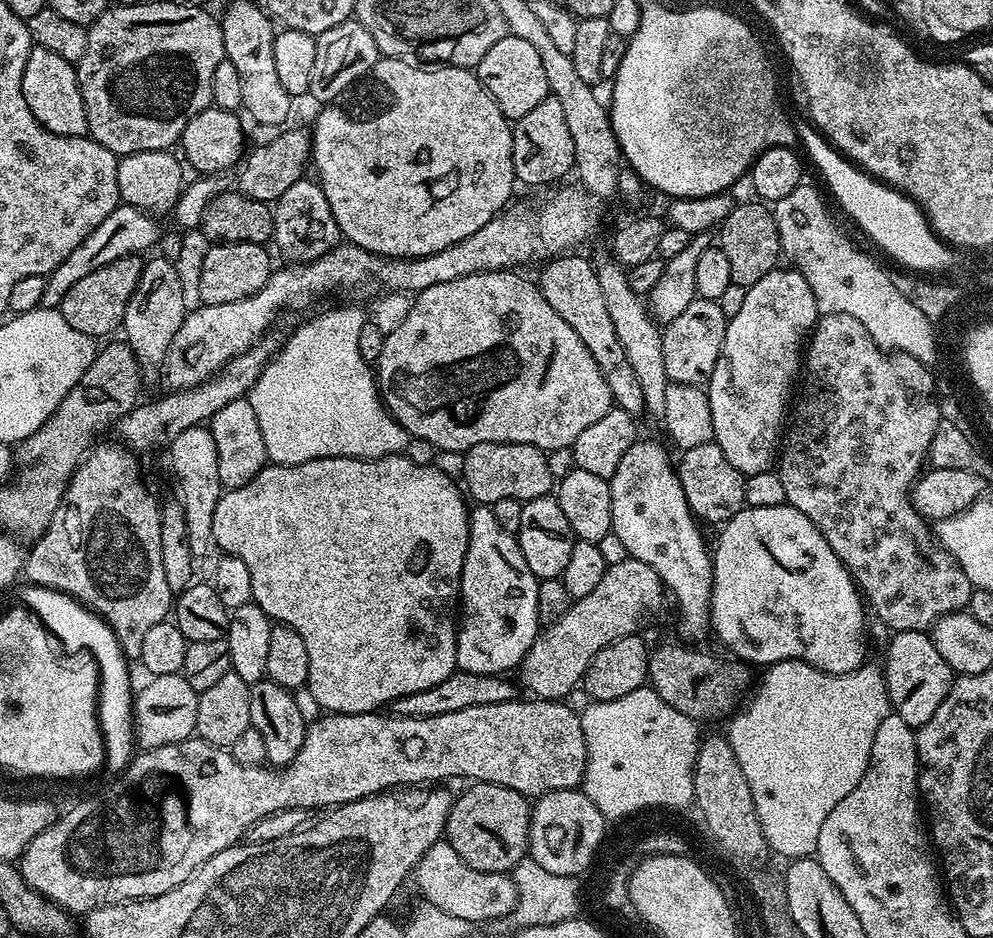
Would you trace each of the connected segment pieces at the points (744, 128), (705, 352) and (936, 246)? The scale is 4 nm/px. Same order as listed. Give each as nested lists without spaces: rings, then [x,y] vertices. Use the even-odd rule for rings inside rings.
[[[648,4],[648,8],[640,11],[640,25],[628,40],[622,66],[618,66],[618,74],[611,88],[612,129],[620,143],[623,159],[632,163],[629,164],[631,171],[635,172],[649,189],[657,188],[658,191],[665,192],[668,198],[702,198],[727,193],[731,184],[738,183],[743,176],[745,179],[746,173],[762,153],[781,147],[780,124],[784,120],[785,105],[778,97],[772,96],[772,76],[768,76],[768,68],[764,68],[764,56],[760,56],[760,48],[756,48],[756,44],[752,44],[752,36],[744,32],[744,24],[736,24],[732,16],[720,16],[720,12],[692,12],[692,16],[672,16],[672,12],[660,12],[656,4]]]
[[[692,300],[678,318],[662,328],[662,358],[666,362],[666,374],[673,384],[685,384],[704,388],[718,366],[718,354],[722,354],[722,342],[726,338],[729,317],[722,314],[718,300]]]
[[[805,124],[797,126],[798,136],[807,142],[806,148],[811,160],[839,204],[886,253],[901,263],[901,267],[920,274],[934,274],[938,268],[950,266],[954,262],[953,250],[939,243],[927,216],[916,201],[853,164],[832,147],[822,132]]]

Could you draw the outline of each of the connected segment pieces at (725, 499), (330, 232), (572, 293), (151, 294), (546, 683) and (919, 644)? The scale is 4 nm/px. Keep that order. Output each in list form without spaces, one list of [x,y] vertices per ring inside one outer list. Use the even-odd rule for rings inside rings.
[[[716,443],[690,446],[679,453],[676,473],[680,476],[682,490],[686,494],[686,502],[692,515],[705,525],[723,526],[730,518],[734,518],[746,507],[744,502],[744,473],[730,466],[730,458],[722,454]]]
[[[301,178],[298,182],[294,182],[294,186],[290,186],[290,190],[286,190],[286,194],[282,194],[274,202],[274,244],[280,247],[280,252],[285,256],[288,262],[307,262],[322,258],[331,248],[341,243],[342,237],[340,227],[334,218],[334,214],[330,210],[330,202],[326,198],[323,188],[315,179]]]
[[[561,254],[541,267],[545,268],[538,279],[540,293],[565,322],[574,326],[574,334],[586,342],[586,350],[594,354],[594,362],[598,362],[598,370],[602,370],[602,378],[606,378],[606,386],[610,386],[613,401],[630,415],[639,417],[644,412],[642,386],[638,386],[638,377],[626,360],[626,350],[622,350],[622,342],[618,342],[618,334],[614,334],[614,322],[610,322],[610,314],[602,298],[602,286],[598,286],[596,265],[589,257],[587,260],[584,256],[572,255],[576,254]]]
[[[160,254],[157,260],[152,260],[149,264],[147,261],[140,269],[138,286],[134,286],[134,294],[130,294],[130,302],[126,302],[122,336],[126,343],[132,347],[132,353],[136,355],[141,373],[145,377],[152,376],[155,372],[157,375],[163,369],[164,361],[168,358],[170,344],[174,342],[174,336],[178,334],[186,315],[186,307],[184,308],[184,280],[180,277],[179,270],[171,262],[173,261],[164,254]]]
[[[629,558],[626,562],[609,564],[606,574],[581,600],[573,600],[570,610],[558,622],[547,625],[537,635],[524,660],[518,665],[519,683],[529,688],[533,697],[542,700],[563,701],[572,691],[577,691],[586,670],[598,654],[610,642],[618,642],[623,636],[643,633],[647,624],[656,620],[664,608],[666,589],[660,576],[646,562]]]
[[[927,631],[897,632],[891,638],[882,665],[888,702],[891,711],[915,730],[934,718],[934,710],[942,706],[942,698],[952,689],[954,673],[946,658],[934,650],[934,642]]]

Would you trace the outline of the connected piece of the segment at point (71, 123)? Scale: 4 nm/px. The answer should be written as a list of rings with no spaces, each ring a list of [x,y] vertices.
[[[32,47],[26,58],[26,70],[22,70],[22,94],[30,114],[46,130],[59,136],[88,136],[86,106],[78,86],[76,65],[66,62],[66,58],[58,58],[58,54],[45,48]]]

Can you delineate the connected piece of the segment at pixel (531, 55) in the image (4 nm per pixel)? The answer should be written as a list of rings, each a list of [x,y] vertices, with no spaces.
[[[509,34],[502,38],[502,42],[494,42],[494,46],[486,50],[482,62],[476,64],[474,71],[490,98],[494,98],[498,110],[502,110],[502,114],[510,122],[530,114],[530,110],[534,110],[538,102],[550,95],[542,58],[538,58],[538,50],[534,50],[534,46],[530,46],[526,38]]]

